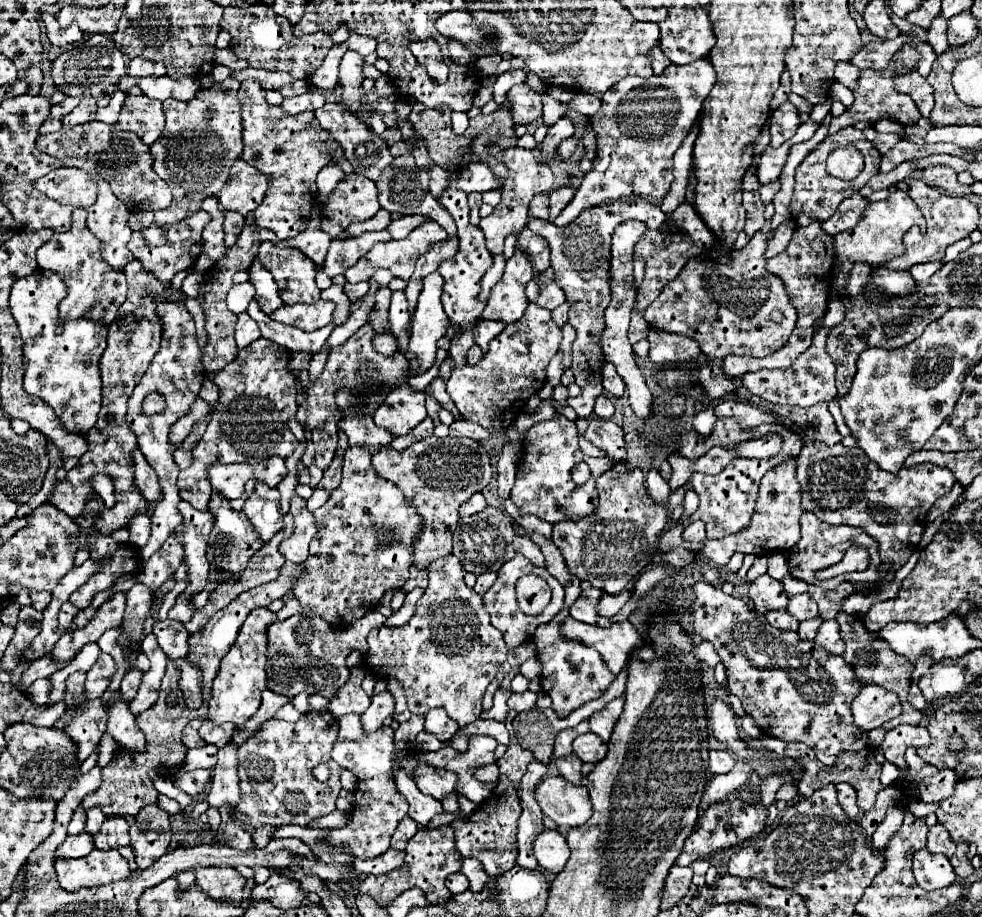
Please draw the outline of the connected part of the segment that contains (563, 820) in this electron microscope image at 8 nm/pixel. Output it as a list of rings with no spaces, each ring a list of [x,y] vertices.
[[[547,776],[535,790],[541,812],[561,830],[583,826],[591,818],[591,804],[585,786],[575,786],[561,776]]]

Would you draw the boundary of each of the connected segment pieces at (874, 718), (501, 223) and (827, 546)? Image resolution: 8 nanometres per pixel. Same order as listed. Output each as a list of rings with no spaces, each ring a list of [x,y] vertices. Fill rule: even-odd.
[[[865,684],[851,704],[851,714],[861,730],[873,730],[901,712],[901,702],[883,686]]]
[[[509,148],[505,152],[499,152],[499,150],[493,150],[495,158],[501,158],[505,162],[505,166],[509,168],[509,178],[505,180],[503,188],[501,188],[501,202],[495,206],[493,214],[487,216],[487,218],[481,218],[479,222],[479,228],[483,230],[485,234],[485,240],[487,240],[487,250],[497,256],[503,252],[503,240],[509,236],[509,234],[519,234],[525,224],[527,224],[527,206],[531,202],[531,198],[535,194],[543,194],[543,192],[549,192],[553,188],[553,172],[551,172],[551,166],[547,162],[541,162],[541,160],[535,160],[535,150],[527,150],[527,148]]]
[[[805,512],[801,516],[801,540],[787,552],[787,564],[789,564],[789,574],[793,578],[799,578],[807,584],[817,584],[821,588],[835,588],[839,586],[839,582],[871,582],[875,584],[877,580],[877,568],[879,568],[879,550],[877,550],[877,542],[865,534],[863,530],[857,530],[853,526],[833,526],[833,524],[825,524],[825,522],[819,522],[811,512]],[[847,548],[865,548],[869,552],[869,568],[863,570],[863,572],[851,572],[851,574],[841,574],[841,576],[835,576],[835,578],[829,578],[829,580],[817,580],[813,576],[815,570],[821,570],[821,568],[827,568],[827,566],[833,566],[837,564],[843,554],[847,552]]]

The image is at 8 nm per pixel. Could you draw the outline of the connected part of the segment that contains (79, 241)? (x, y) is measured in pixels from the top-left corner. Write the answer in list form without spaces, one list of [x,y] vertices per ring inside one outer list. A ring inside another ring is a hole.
[[[73,226],[69,232],[55,234],[51,242],[39,248],[37,264],[43,270],[55,272],[67,286],[67,296],[59,302],[59,320],[89,318],[101,326],[109,326],[115,320],[115,314],[127,296],[125,274],[123,270],[113,270],[103,260],[101,242],[85,226]]]

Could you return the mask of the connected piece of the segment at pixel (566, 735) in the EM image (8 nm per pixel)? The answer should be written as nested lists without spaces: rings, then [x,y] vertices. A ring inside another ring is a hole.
[[[583,720],[579,726],[575,726],[575,728],[571,728],[571,730],[559,732],[557,738],[555,738],[555,756],[557,756],[557,758],[563,758],[563,756],[571,754],[571,752],[573,752],[573,750],[571,750],[573,740],[575,740],[577,736],[581,736],[581,734],[587,734],[587,732],[589,732],[589,722],[587,722],[587,720]]]

